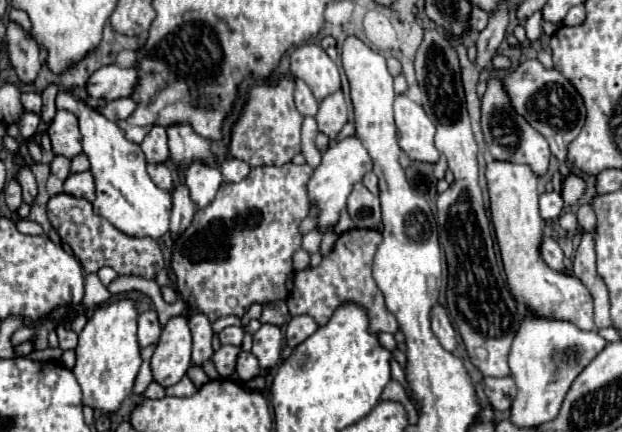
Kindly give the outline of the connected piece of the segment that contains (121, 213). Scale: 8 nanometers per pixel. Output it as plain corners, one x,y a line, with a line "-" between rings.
59,91
57,93
57,109
67,109
71,111
77,119
79,119
79,129
83,135
83,153
87,155
89,163
91,163
91,173
95,179
95,195
97,199
93,201
93,209
97,215
105,217
113,227
117,227
121,233
129,235
129,237
151,237
151,239
159,239
161,235
165,235
169,231
169,215
171,215
171,195
163,189
159,189
147,175
145,169
145,155
141,151
141,147
137,143
131,143
125,139
123,129
105,119
103,115
99,115
97,111
93,111
91,107
87,107
83,101
77,101
71,93
67,91

